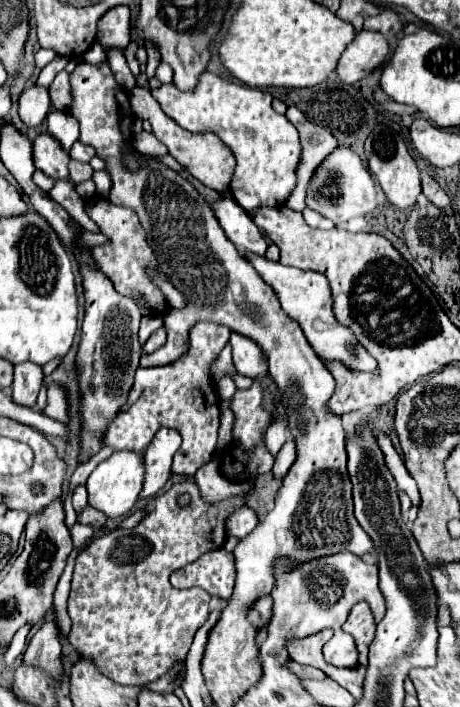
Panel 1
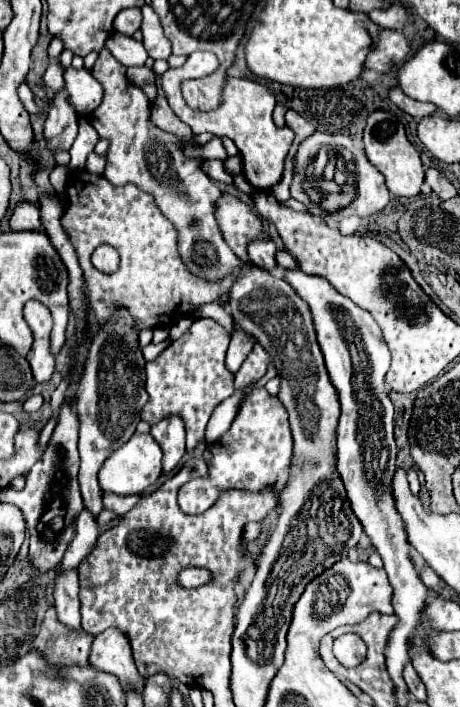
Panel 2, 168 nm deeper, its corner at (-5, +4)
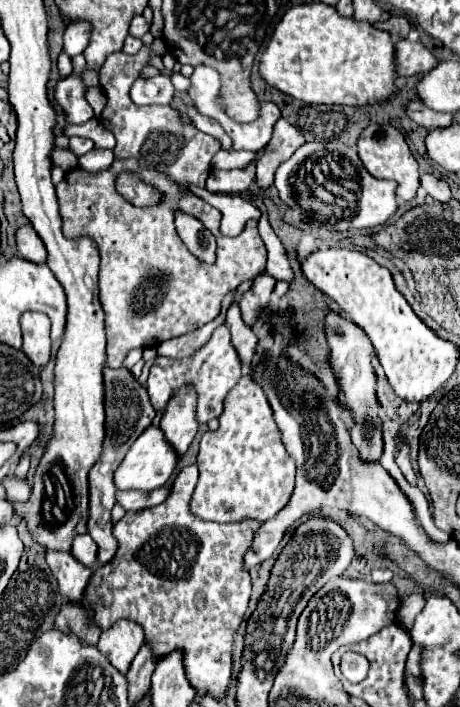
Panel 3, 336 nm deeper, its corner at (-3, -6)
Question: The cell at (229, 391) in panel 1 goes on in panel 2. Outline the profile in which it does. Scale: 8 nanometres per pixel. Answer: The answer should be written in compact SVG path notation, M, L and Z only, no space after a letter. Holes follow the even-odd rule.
M234 326L234 332L230 338L232 340L230 340L228 356L226 356L226 366L230 372L236 372L242 366L242 362L246 360L248 352L254 348L256 340L250 334L246 334L240 326Z

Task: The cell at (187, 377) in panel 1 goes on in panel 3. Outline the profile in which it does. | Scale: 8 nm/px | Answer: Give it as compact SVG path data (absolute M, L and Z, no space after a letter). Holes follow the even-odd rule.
M222 324L218 326L210 340L198 348L194 354L186 356L186 358L164 358L158 356L150 368L150 376L148 376L148 394L152 400L152 406L156 412L164 412L168 402L172 400L172 396L180 390L180 386L190 384L196 390L198 396L198 404L196 404L196 422L198 424L206 424L212 418L218 418L222 414L222 406L224 406L224 398L230 392L232 386L236 386L236 382L240 380L240 360L236 350L230 344L230 332L228 328Z

